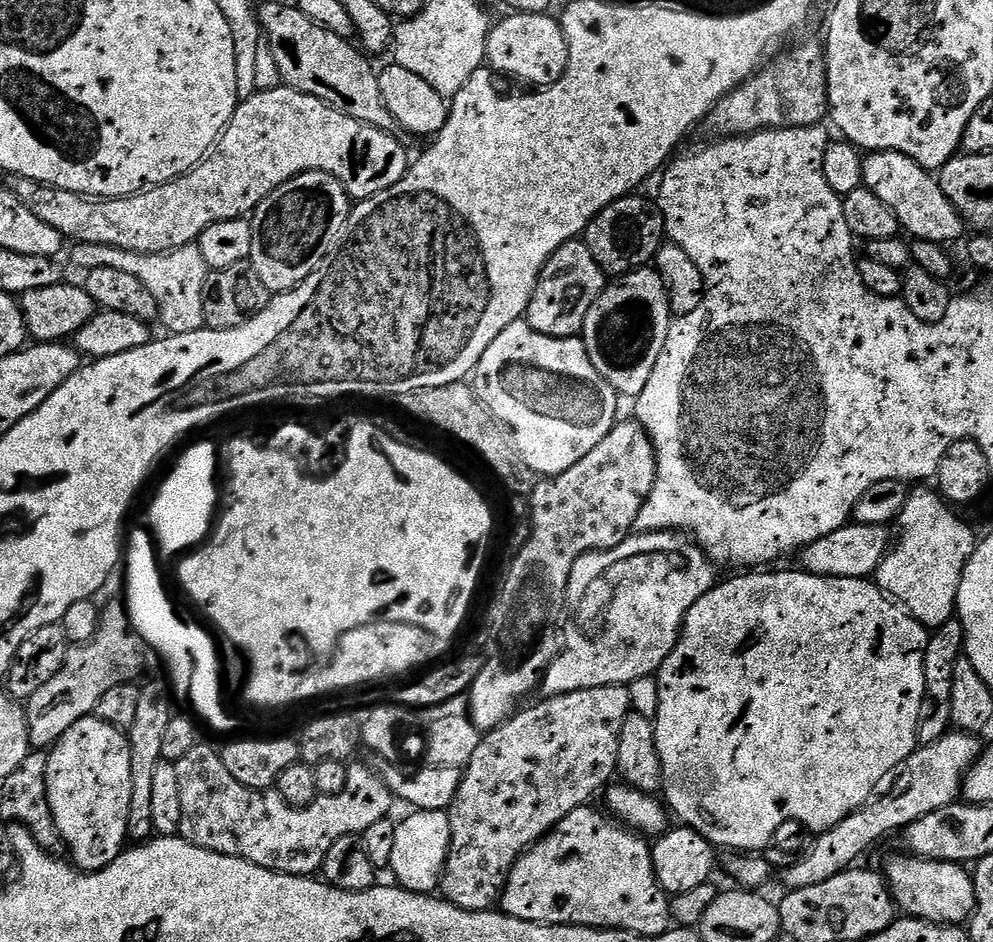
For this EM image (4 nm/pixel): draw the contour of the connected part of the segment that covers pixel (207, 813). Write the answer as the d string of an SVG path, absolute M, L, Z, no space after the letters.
M201 742L186 754L186 758L175 761L178 770L178 791L182 793L182 826L180 836L189 840L194 846L205 848L218 854L242 858L254 866L262 866L271 872L281 872L287 876L315 877L324 867L326 854L330 846L343 836L360 836L374 822L389 819L388 812L394 805L390 789L375 771L364 764L353 763L348 769L348 784L333 796L317 795L308 808L292 808L275 790L257 790L242 786L222 762L219 751L211 748L207 742Z

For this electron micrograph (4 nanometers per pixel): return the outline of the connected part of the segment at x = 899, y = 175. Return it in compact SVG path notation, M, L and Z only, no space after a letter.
M870 152L862 166L863 187L874 190L878 198L898 218L901 229L909 237L945 246L966 232L964 219L954 210L950 198L942 194L939 179L929 169L918 166L914 158L897 152Z

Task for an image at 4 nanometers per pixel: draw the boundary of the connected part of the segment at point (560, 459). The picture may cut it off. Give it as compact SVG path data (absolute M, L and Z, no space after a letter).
M527 322L506 326L506 330L490 342L476 366L474 389L494 418L516 436L520 457L526 462L529 473L537 472L540 478L557 476L570 470L576 462L582 462L582 458L586 458L586 454L590 454L590 450L594 450L594 446L598 446L598 442L602 442L618 423L616 392L610 382L594 370L594 362L590 362L586 354L583 339L560 340L556 336L538 334Z

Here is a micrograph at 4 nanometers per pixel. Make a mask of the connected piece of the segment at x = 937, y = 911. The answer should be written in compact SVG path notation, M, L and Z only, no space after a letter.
M911 854L903 855L889 862L886 879L897 909L905 917L953 926L963 925L972 919L972 912L976 909L976 891L972 881L973 873L965 865L924 860L921 856Z

